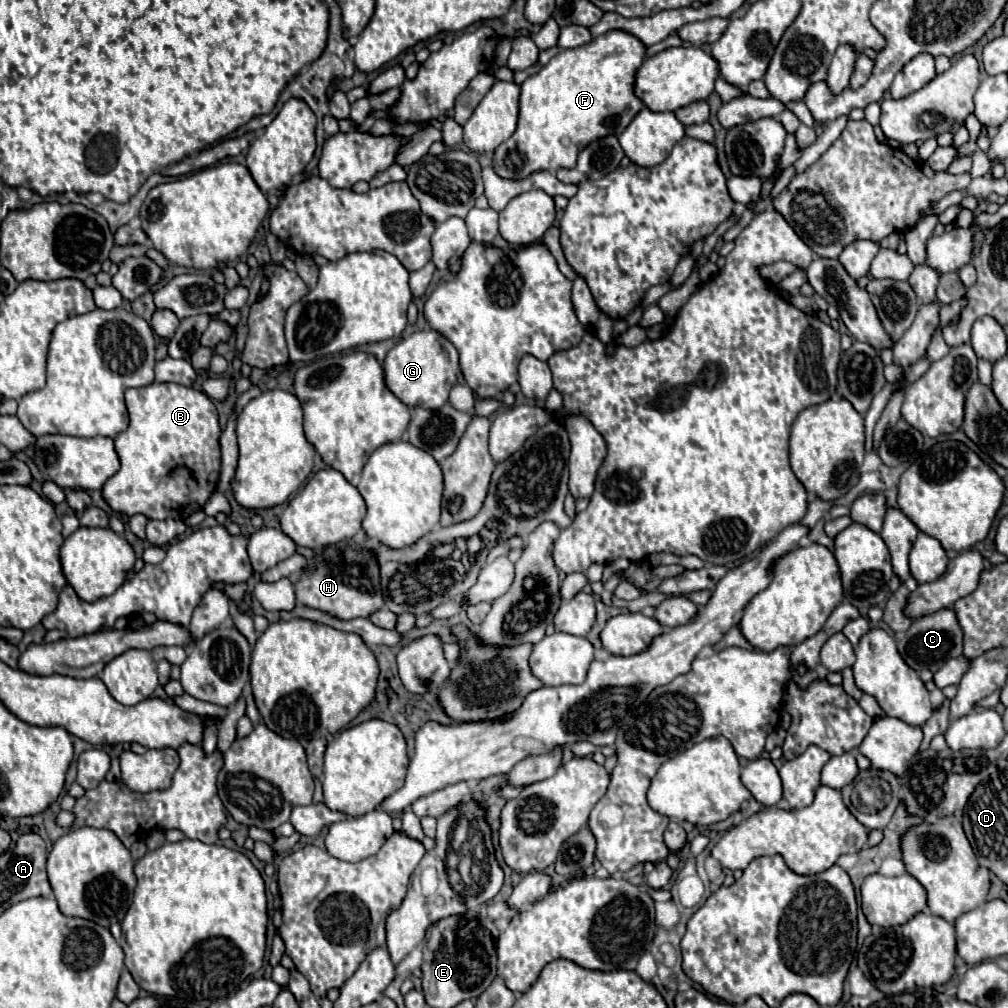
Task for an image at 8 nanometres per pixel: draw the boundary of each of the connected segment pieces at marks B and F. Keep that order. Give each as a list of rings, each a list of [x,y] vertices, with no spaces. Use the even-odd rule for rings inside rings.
[[[153,382],[149,386],[143,388],[129,388],[125,392],[125,402],[127,402],[127,410],[129,410],[129,428],[121,434],[115,436],[115,450],[119,454],[121,460],[121,468],[117,474],[113,474],[105,486],[103,486],[103,498],[107,500],[107,504],[115,510],[115,512],[125,512],[127,516],[133,514],[145,514],[147,518],[153,520],[165,520],[165,518],[175,518],[175,520],[185,520],[191,514],[191,498],[193,498],[193,512],[201,510],[205,506],[205,502],[209,500],[209,496],[215,492],[217,480],[219,480],[219,472],[217,468],[221,466],[221,448],[219,448],[219,436],[221,436],[221,426],[219,426],[219,416],[217,416],[217,408],[211,402],[211,398],[195,388],[189,386],[181,386],[181,384],[173,384],[173,382]]]
[[[609,30],[603,36],[595,36],[589,44],[561,50],[559,54],[555,54],[537,74],[529,76],[521,84],[517,130],[495,150],[493,170],[503,178],[521,180],[537,170],[557,172],[559,168],[575,168],[581,148],[609,134],[619,136],[631,124],[633,116],[637,116],[637,112],[645,106],[633,90],[635,74],[645,58],[645,50],[647,46],[637,40],[637,36],[625,30]]]

